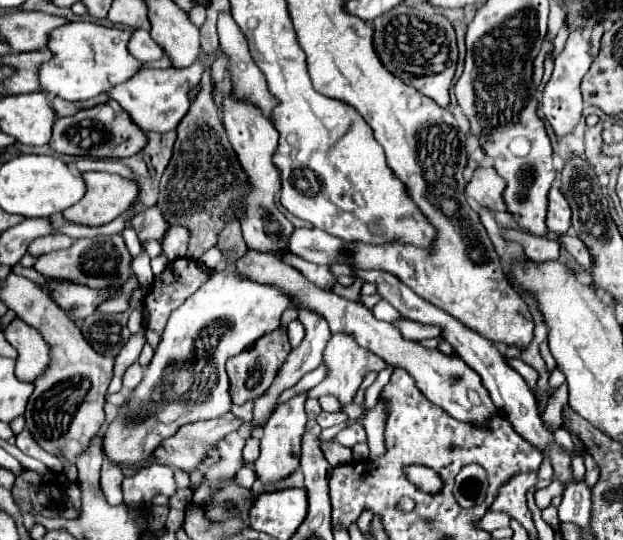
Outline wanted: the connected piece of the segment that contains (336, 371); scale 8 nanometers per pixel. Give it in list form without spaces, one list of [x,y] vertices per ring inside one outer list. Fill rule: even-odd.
[[[333,334],[331,336],[331,340],[327,342],[327,350],[323,352],[323,364],[327,366],[327,378],[323,378],[321,384],[317,384],[307,391],[307,397],[319,399],[323,394],[335,394],[339,398],[341,406],[349,404],[353,400],[353,394],[359,388],[365,372],[369,372],[369,370],[379,372],[387,368],[387,364],[379,356],[371,354],[369,350],[363,350],[355,342],[355,338],[347,338],[347,334]]]

